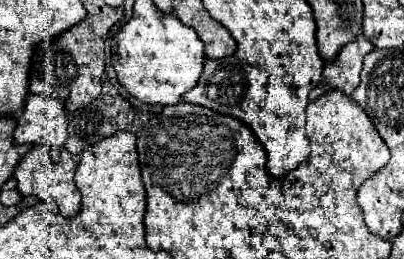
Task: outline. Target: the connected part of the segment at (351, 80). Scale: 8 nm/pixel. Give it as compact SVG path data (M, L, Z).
M359 34L355 42L345 44L333 60L327 60L323 68L323 80L327 88L339 88L351 96L351 92L359 86L363 56L369 50L373 50L373 44L363 34Z

